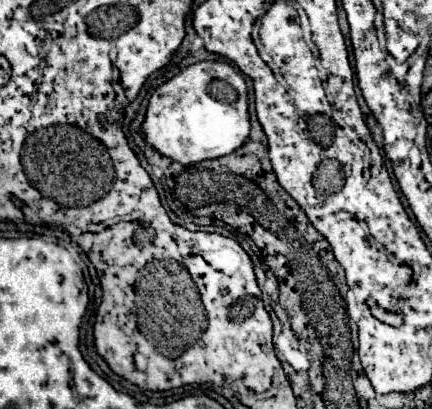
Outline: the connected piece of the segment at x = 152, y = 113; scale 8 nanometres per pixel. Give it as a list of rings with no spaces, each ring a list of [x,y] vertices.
[[[196,62],[156,88],[142,130],[150,146],[184,166],[232,154],[250,134],[246,80],[228,62]]]

